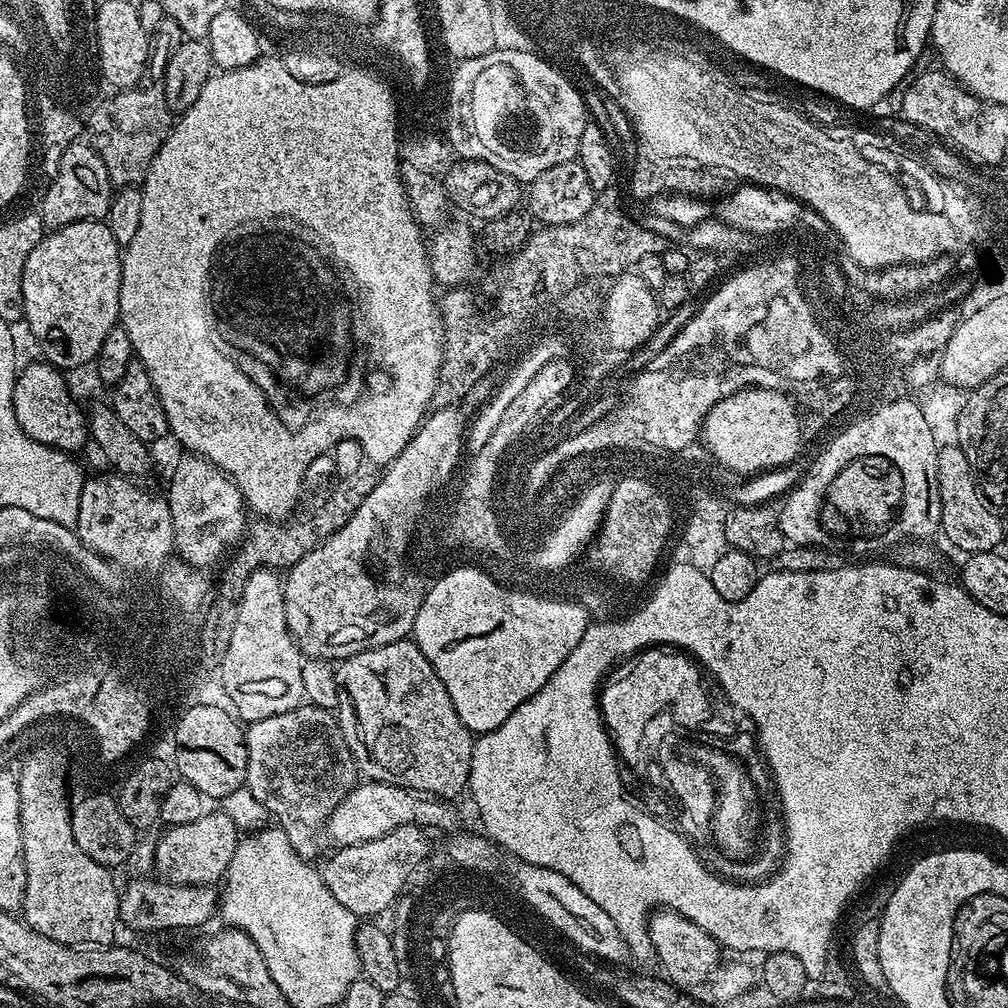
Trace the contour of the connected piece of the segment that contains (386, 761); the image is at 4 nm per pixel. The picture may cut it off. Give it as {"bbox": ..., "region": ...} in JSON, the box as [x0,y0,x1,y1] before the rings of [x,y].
{"bbox":[335,639,473,798],"region":[[[411,639],[390,642],[386,646],[365,648],[339,661],[335,669],[337,690],[340,696],[338,719],[344,741],[348,743],[359,771],[365,777],[381,780],[383,784],[396,784],[422,790],[430,796],[454,798],[468,787],[472,769],[473,733],[458,718],[442,678]]]}

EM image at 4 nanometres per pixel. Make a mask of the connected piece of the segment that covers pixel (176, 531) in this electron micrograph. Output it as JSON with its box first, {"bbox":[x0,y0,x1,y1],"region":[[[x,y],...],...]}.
{"bbox":[166,455,246,569],"region":[[[197,455],[192,460],[184,460],[184,463],[177,468],[175,478],[167,477],[166,484],[168,485],[166,499],[172,519],[172,538],[179,559],[194,569],[207,569],[209,566],[219,565],[221,563],[219,560],[225,555],[224,560],[245,537],[246,503],[242,493],[236,495],[239,487],[223,469]]]}

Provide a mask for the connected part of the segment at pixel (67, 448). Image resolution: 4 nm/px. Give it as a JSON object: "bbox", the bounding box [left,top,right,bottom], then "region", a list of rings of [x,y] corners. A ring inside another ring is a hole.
{"bbox":[12,362,89,454],"region":[[[39,362],[28,364],[19,369],[12,386],[12,409],[18,426],[34,442],[49,444],[60,452],[76,454],[89,439],[86,416],[76,405],[74,397],[68,393],[68,384],[64,381],[65,373],[54,364]]]}

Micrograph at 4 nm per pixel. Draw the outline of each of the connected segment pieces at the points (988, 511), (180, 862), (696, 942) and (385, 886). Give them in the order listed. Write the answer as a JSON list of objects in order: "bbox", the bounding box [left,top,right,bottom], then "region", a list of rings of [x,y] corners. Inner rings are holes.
[{"bbox":[936,442,1004,554],"region":[[[944,442],[936,449],[936,477],[938,478],[938,494],[940,495],[940,528],[942,536],[964,554],[973,552],[994,552],[1004,540],[1004,524],[1000,521],[1001,513],[988,503],[976,473],[972,471],[970,462],[966,462],[966,454],[962,454],[959,444]]]},{"bbox":[156,810,241,885],"region":[[[206,810],[202,818],[174,826],[165,831],[164,837],[156,840],[156,872],[169,884],[207,884],[215,885],[215,880],[225,879],[230,858],[240,841],[241,833],[230,822],[222,810]]]},{"bbox":[648,910,722,990],"region":[[[656,910],[649,915],[648,933],[655,959],[664,967],[663,975],[681,990],[690,990],[695,984],[707,985],[713,973],[722,964],[722,946],[702,926],[671,910]]]},{"bbox":[322,829,424,918],"region":[[[400,829],[392,836],[383,836],[381,843],[364,842],[363,848],[351,844],[345,848],[337,847],[335,851],[322,867],[324,881],[330,894],[358,918],[361,912],[374,912],[376,905],[384,908],[384,904],[392,900],[401,880],[424,852],[424,840],[420,840],[416,829]]]}]

